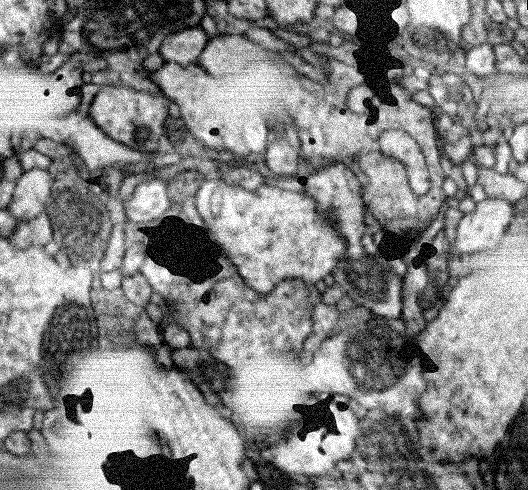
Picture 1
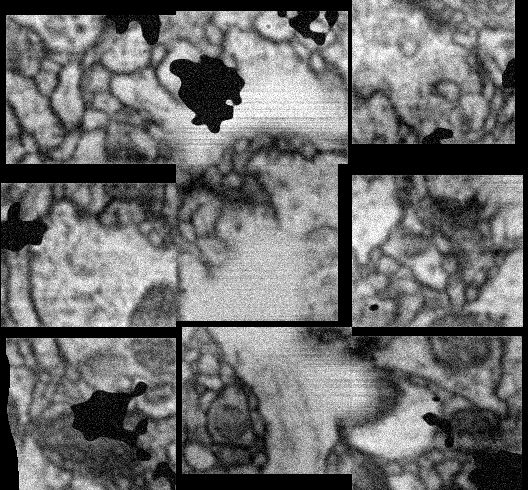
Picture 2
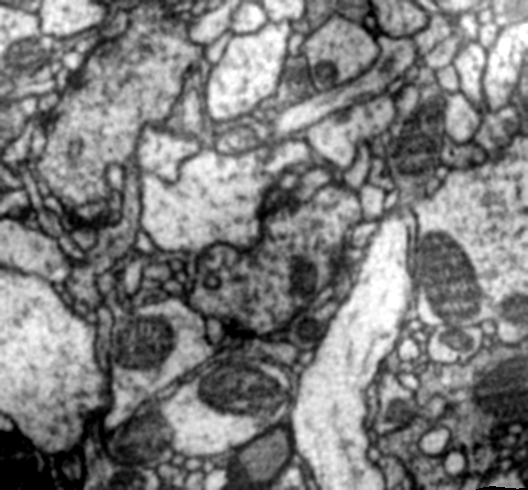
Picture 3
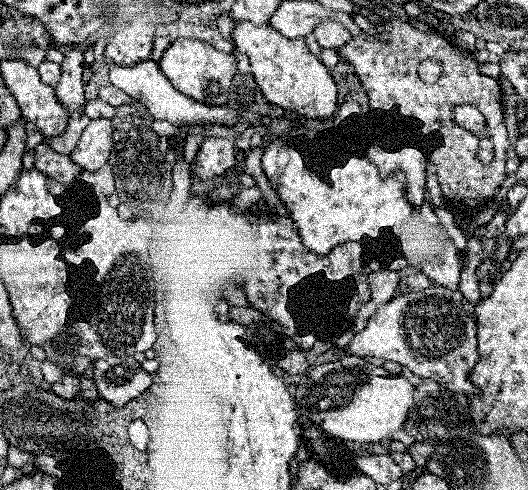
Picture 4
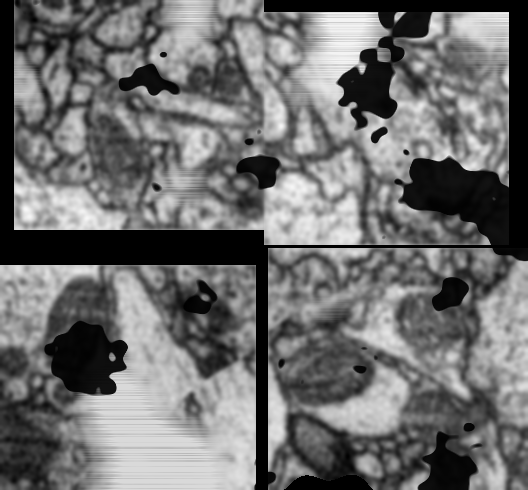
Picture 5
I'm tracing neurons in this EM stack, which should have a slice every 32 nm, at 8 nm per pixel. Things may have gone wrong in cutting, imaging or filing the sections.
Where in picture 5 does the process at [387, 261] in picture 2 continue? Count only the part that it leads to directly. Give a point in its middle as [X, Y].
[401, 255]

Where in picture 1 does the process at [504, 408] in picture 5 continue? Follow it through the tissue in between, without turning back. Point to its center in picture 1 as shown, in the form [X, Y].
[483, 355]

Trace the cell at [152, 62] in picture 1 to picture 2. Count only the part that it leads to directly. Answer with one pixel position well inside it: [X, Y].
[216, 37]

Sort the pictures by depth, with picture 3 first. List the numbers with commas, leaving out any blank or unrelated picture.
3, 5, 2, 4, 1

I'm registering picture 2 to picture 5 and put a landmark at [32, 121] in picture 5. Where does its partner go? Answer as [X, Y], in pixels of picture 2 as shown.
[46, 151]

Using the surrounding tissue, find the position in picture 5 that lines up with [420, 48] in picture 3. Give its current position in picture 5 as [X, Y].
[103, 61]

